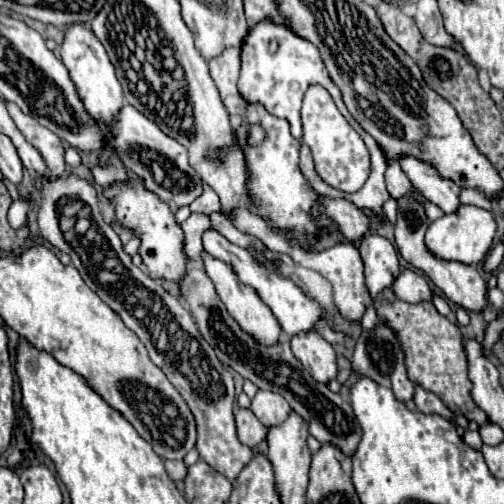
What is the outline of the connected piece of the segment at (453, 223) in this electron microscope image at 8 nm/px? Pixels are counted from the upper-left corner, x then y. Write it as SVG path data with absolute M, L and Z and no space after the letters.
M461 204L453 214L443 214L439 220L431 222L427 234L425 234L425 244L427 248L443 258L443 260L457 260L463 264L477 264L483 262L493 238L495 238L495 218L489 210L483 210L479 206L471 206L471 204Z

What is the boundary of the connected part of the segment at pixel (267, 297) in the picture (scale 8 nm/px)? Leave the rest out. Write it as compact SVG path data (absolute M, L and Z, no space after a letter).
M209 228L209 230L203 232L203 248L205 248L205 252L207 252L209 256L213 256L213 258L217 258L217 260L223 260L225 264L233 266L233 272L237 274L239 282L243 282L245 286L251 286L251 288L259 294L259 298L271 308L271 312L273 312L275 318L279 320L279 324L281 324L281 328L283 328L285 334L293 336L293 334L299 334L299 332L313 330L315 320L319 320L319 318L323 316L321 306L319 306L315 300L311 300L309 296L305 296L299 286L295 286L289 278L279 276L277 272L269 270L263 262L257 262L249 250L231 244L231 242L229 242L223 234L219 234L217 230Z

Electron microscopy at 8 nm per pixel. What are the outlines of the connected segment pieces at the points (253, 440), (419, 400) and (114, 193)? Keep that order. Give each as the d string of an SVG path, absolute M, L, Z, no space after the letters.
M235 410L235 422L237 422L237 438L249 446L255 448L257 444L261 444L267 438L267 428L255 418L255 414L251 410Z
M415 386L415 396L413 396L413 400L415 400L415 404L417 404L417 408L421 410L421 412L425 412L425 414L439 414L439 416L443 416L443 418L447 418L447 420L453 420L453 412L433 394L433 392L429 392L429 390L425 390L423 386Z
M129 180L129 184L115 184L111 188L105 188L105 196L113 200L117 220L123 226L133 228L135 234L141 236L139 254L149 268L149 276L169 278L175 284L181 284L187 270L187 258L183 254L183 232L175 222L173 208L167 206L163 200L159 200L153 192L149 192L141 184L141 180Z

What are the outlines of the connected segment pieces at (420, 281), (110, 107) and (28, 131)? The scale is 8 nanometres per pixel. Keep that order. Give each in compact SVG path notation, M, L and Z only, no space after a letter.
M403 270L397 280L393 282L393 290L395 290L395 296L403 302L409 302L409 304L417 304L417 302L423 302L423 300L431 300L431 288L429 288L429 282L419 276L417 272L413 270Z
M69 24L65 30L65 38L61 44L61 60L67 66L71 80L75 82L79 96L87 108L87 112L105 128L113 124L115 114L123 106L123 90L115 76L115 68L109 62L109 56L97 36L85 24Z
M7 102L7 110L9 110L15 126L19 128L19 132L25 136L25 140L41 152L41 156L43 156L47 168L51 170L51 174L53 176L63 176L63 172L65 172L63 140L59 136L55 136L51 130L47 130L45 126L41 126L35 118L23 114L15 104Z

